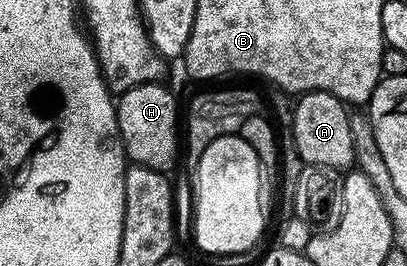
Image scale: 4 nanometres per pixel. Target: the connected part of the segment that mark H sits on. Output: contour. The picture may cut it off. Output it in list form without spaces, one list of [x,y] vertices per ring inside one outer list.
[[[160,81],[143,83],[123,92],[116,103],[116,120],[125,156],[135,166],[167,172],[168,166],[176,159],[178,115],[176,119],[175,97],[162,84]]]

